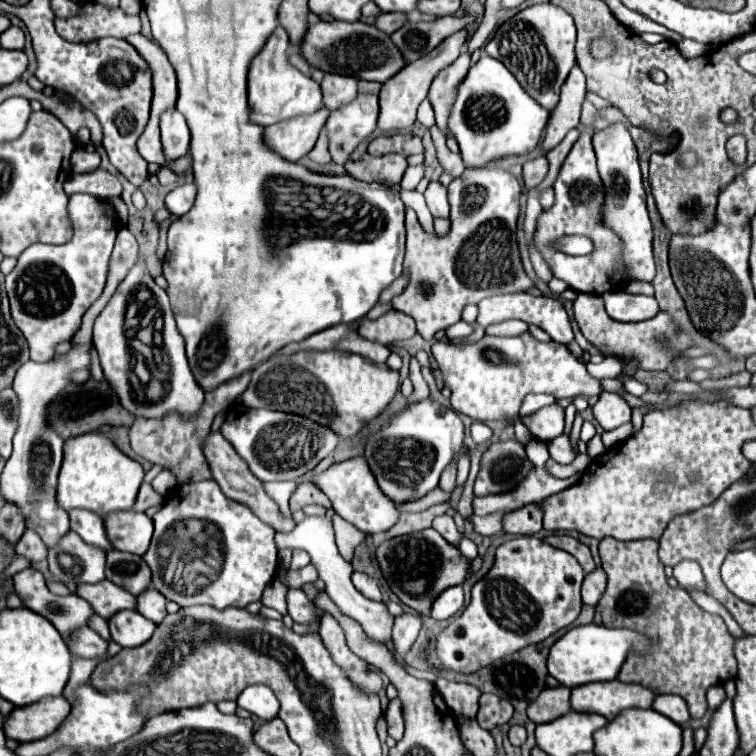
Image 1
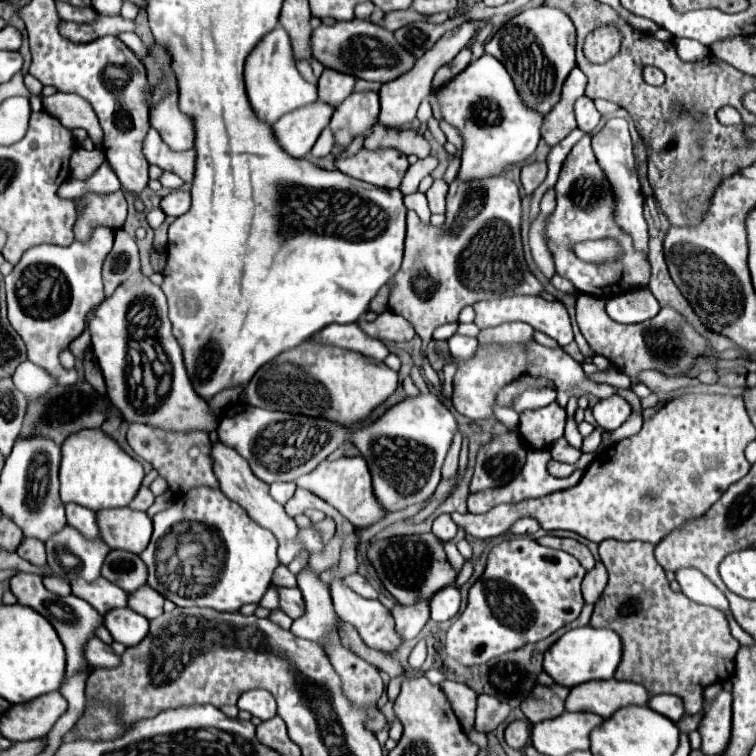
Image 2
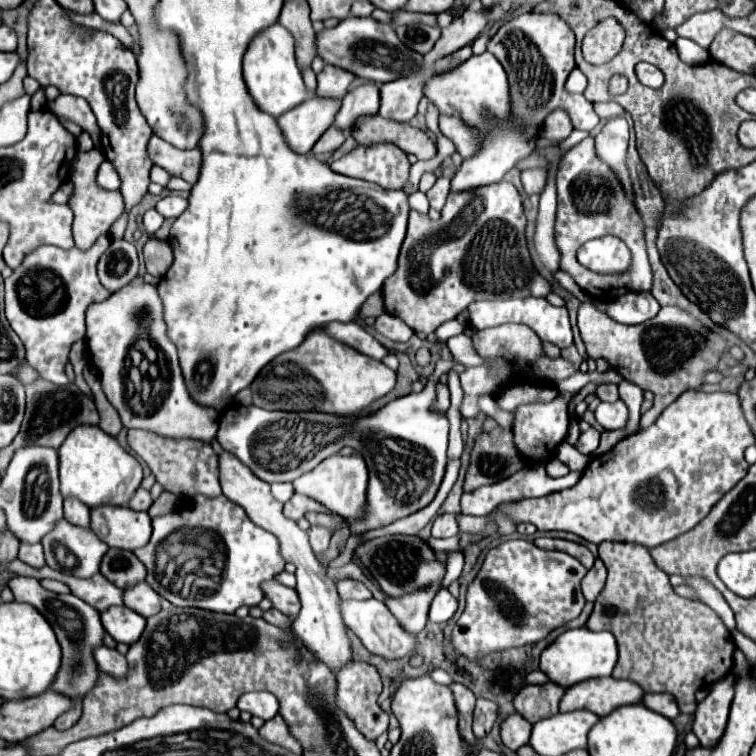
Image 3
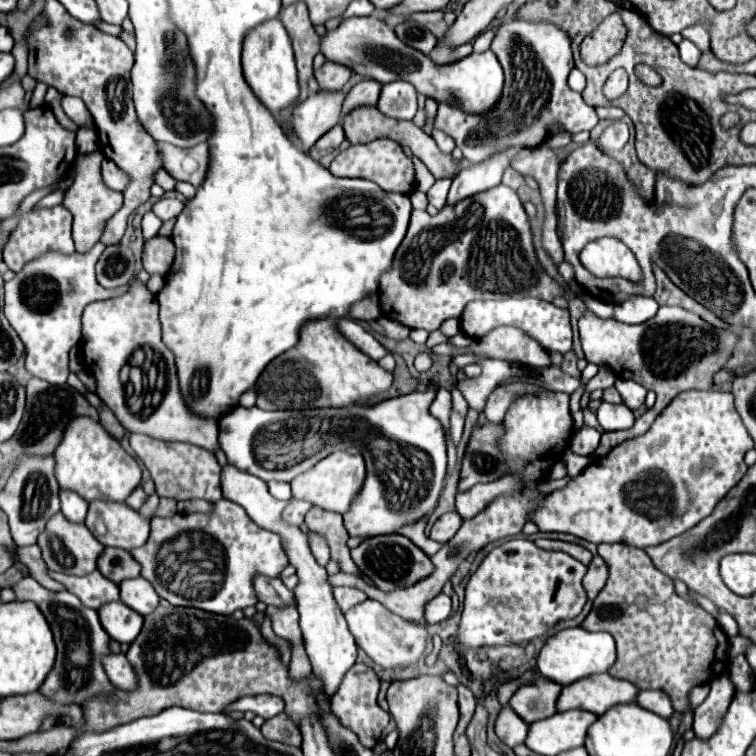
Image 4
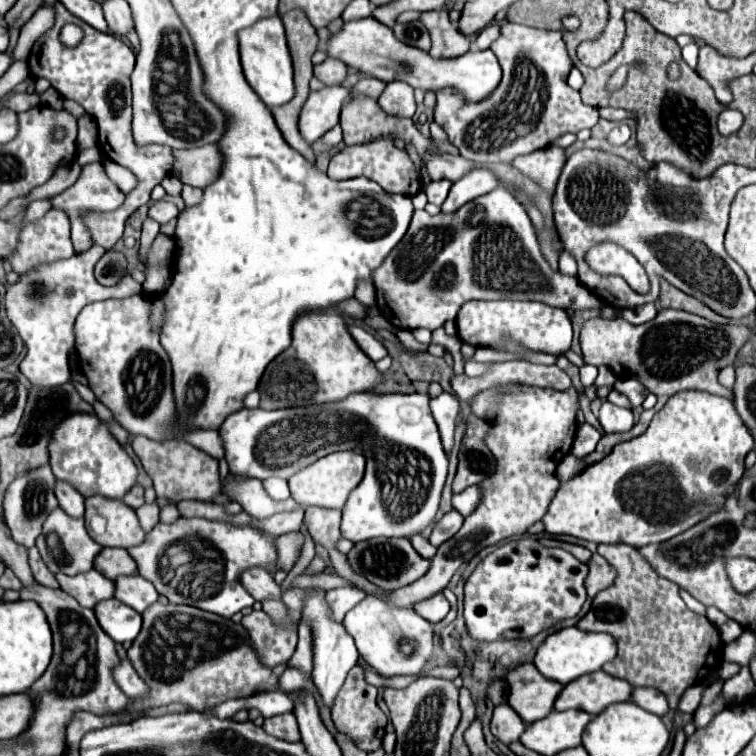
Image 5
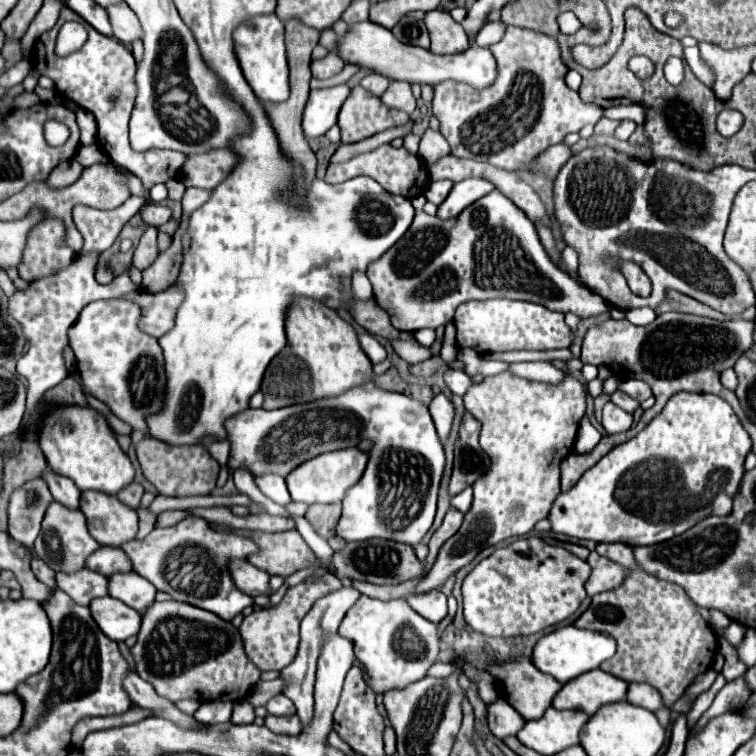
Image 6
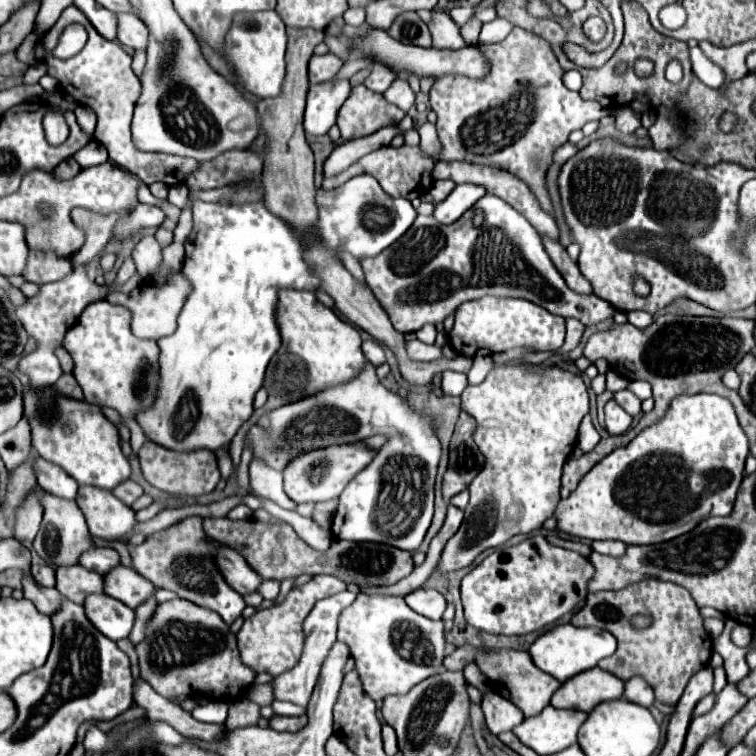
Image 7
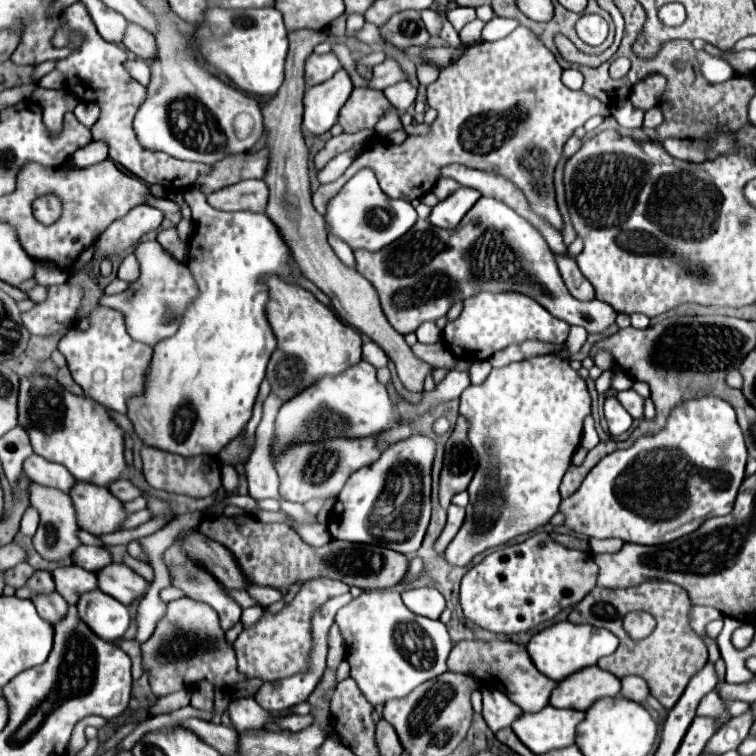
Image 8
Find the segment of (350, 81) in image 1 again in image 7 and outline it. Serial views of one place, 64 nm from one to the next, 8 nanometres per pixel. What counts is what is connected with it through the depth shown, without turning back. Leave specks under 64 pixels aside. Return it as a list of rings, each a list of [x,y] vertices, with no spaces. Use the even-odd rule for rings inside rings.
[[[324,54],[324,56],[312,56],[310,64],[308,64],[308,78],[310,78],[310,84],[320,84],[320,82],[326,82],[326,80],[332,80],[338,70],[342,68],[342,60],[334,54]]]

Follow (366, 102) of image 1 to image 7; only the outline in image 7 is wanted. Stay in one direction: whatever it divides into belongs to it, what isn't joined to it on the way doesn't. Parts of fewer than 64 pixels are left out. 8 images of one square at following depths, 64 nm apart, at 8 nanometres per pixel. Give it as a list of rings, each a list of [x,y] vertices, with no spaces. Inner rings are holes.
[[[374,64],[372,66],[372,74],[366,78],[364,86],[382,94],[396,78],[398,76],[396,76],[396,72],[392,72],[392,68],[384,68],[382,64]]]

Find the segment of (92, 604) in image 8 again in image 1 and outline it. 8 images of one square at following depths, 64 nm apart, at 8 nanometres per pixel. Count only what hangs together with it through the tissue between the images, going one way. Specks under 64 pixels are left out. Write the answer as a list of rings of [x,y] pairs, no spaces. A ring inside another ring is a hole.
[[[116,612],[112,620],[108,620],[112,640],[120,646],[142,646],[146,640],[150,640],[156,624],[144,618],[138,612]]]

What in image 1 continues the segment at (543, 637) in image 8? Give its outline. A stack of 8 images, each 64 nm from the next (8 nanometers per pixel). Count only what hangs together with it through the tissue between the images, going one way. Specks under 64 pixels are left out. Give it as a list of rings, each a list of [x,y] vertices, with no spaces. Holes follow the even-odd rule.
[[[598,624],[588,626],[576,626],[570,628],[560,640],[554,642],[550,648],[546,666],[548,672],[568,688],[576,688],[588,682],[600,682],[600,680],[614,680],[620,666],[624,664],[630,648],[636,648],[638,652],[644,652],[650,646],[646,636],[640,636],[638,632],[620,630],[620,628],[606,628]]]

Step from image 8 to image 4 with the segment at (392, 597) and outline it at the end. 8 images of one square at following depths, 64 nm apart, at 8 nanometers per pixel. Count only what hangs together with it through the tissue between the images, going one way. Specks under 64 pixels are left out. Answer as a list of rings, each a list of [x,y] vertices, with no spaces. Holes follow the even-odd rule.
[[[364,600],[362,604],[350,608],[344,616],[352,636],[356,638],[358,648],[362,648],[384,670],[414,666],[426,652],[426,644],[428,644],[426,624],[404,620],[402,616],[396,616],[376,600]]]

